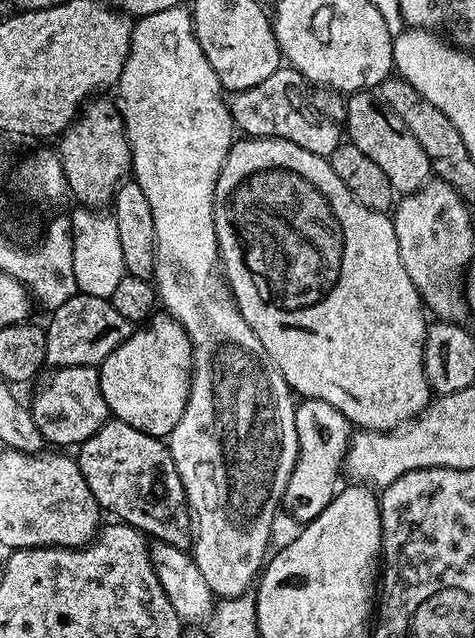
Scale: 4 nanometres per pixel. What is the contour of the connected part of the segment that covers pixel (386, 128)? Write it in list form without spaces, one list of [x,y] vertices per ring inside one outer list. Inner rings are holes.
[[[375,92],[351,94],[343,124],[346,126],[347,140],[358,147],[358,151],[374,159],[374,163],[378,163],[378,168],[386,174],[386,179],[390,179],[393,194],[403,195],[418,191],[433,176],[430,159],[426,159],[426,151],[418,147],[418,139],[414,139],[410,127],[406,127],[402,119],[398,119],[390,106],[382,104]]]

